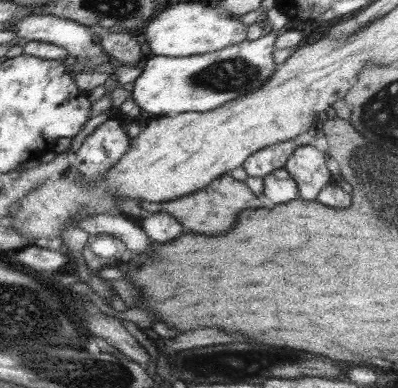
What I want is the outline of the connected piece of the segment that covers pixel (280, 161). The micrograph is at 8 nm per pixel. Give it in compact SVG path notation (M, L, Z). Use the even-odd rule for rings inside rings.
M311 129L292 140L257 150L244 162L242 167L244 167L248 176L260 178L272 174L274 170L284 169L285 163L293 154L293 150L300 148L300 146L306 146L313 134L317 132L317 129Z

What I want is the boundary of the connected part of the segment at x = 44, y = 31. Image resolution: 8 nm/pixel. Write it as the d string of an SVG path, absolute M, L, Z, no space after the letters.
M30 14L30 17L25 17L11 24L13 25L12 31L18 36L17 40L36 40L60 46L67 51L67 55L77 59L78 63L84 66L84 70L86 71L96 70L98 66L109 62L109 55L98 43L93 42L93 34L90 28L81 26L81 24L76 22L65 20L64 18L57 18L50 14Z

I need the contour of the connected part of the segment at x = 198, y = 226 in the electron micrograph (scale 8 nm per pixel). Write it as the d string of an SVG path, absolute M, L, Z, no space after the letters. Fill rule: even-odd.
M229 174L216 178L203 187L202 190L196 190L192 194L170 199L168 202L148 202L137 199L143 209L149 214L164 212L170 214L188 230L196 234L224 234L226 230L234 228L234 222L238 220L238 214L246 208L262 208L262 202L258 200L258 195L250 190L244 181L239 181Z

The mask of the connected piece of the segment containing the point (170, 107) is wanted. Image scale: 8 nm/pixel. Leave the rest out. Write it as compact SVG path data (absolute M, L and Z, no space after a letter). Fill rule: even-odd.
M273 30L258 40L246 40L220 51L190 57L148 55L141 64L142 73L134 82L132 99L142 111L154 117L216 110L218 106L224 106L226 102L232 102L266 85L277 68L273 52L279 34L279 30Z

